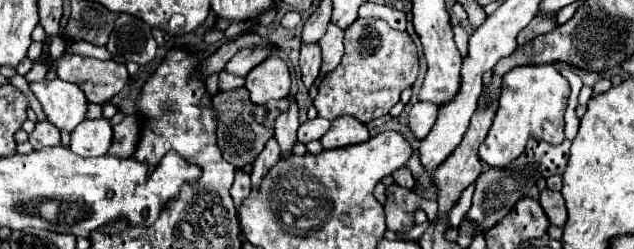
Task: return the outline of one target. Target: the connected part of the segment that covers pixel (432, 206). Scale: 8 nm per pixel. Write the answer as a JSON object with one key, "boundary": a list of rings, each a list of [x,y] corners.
{"boundary":[[[390,185],[386,189],[386,225],[390,231],[396,233],[408,233],[414,227],[414,211],[422,207],[428,213],[430,221],[438,219],[438,203],[436,201],[426,201],[420,199],[412,189],[400,187],[400,185]]]}

